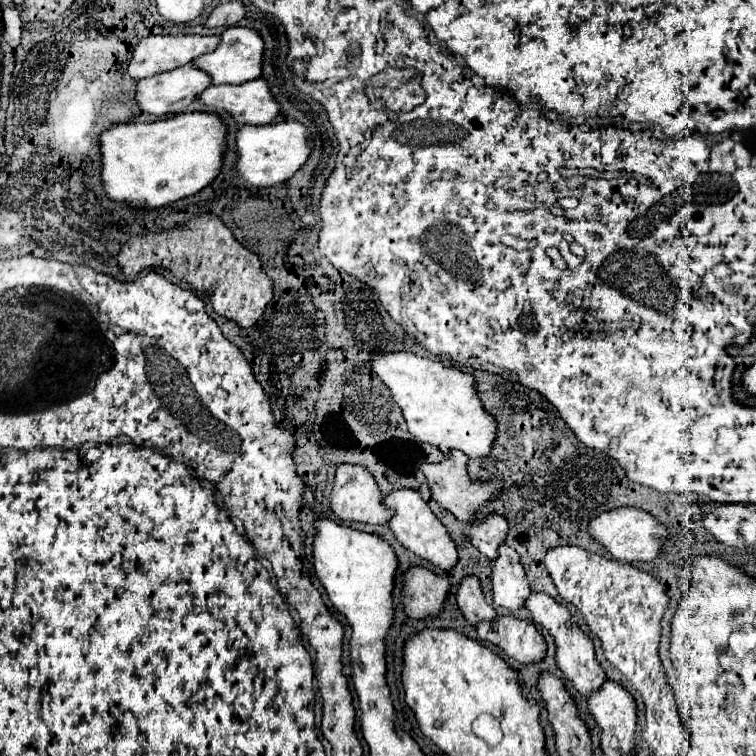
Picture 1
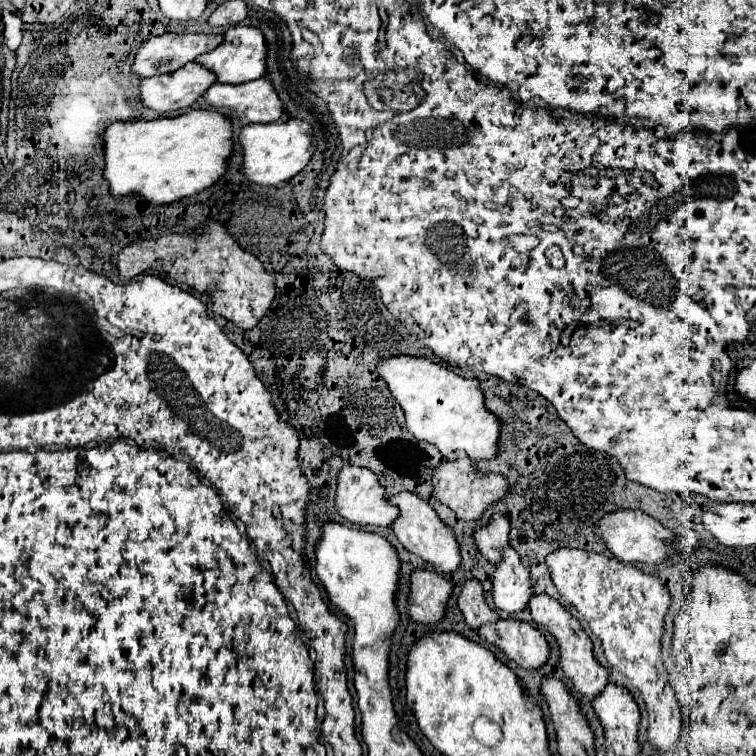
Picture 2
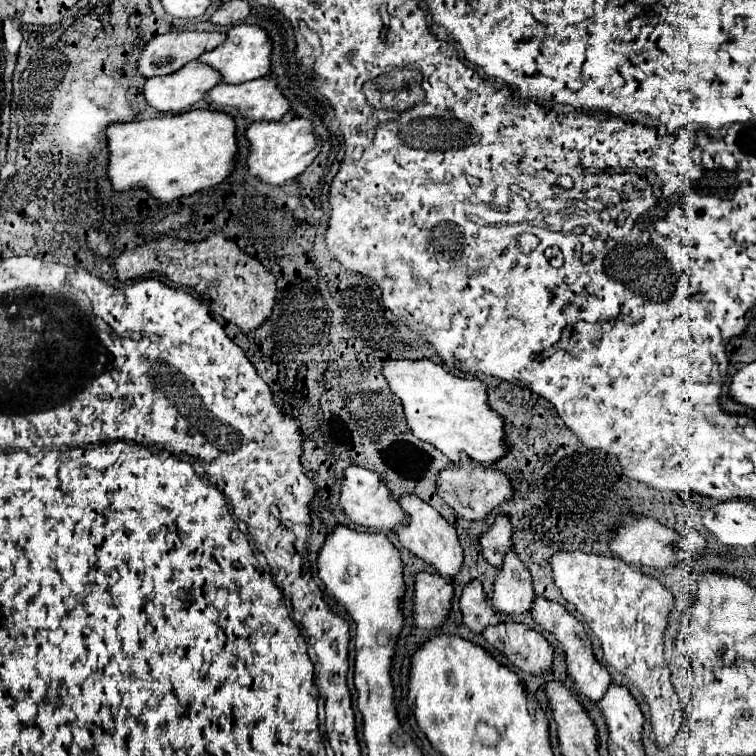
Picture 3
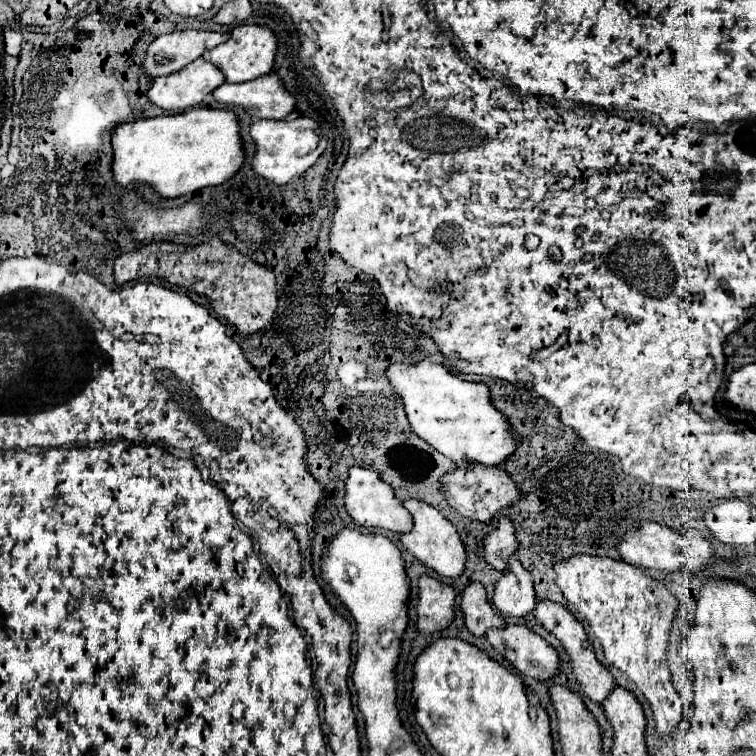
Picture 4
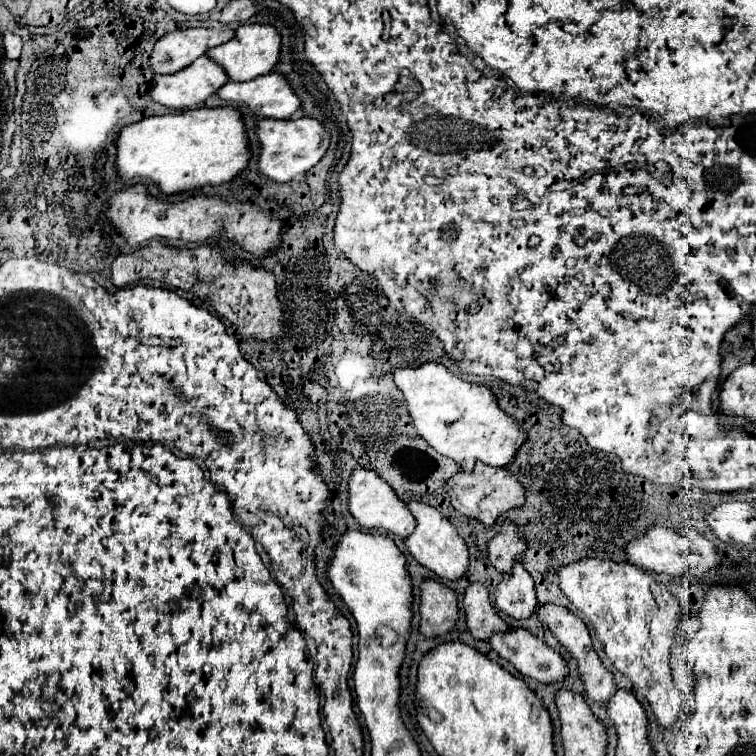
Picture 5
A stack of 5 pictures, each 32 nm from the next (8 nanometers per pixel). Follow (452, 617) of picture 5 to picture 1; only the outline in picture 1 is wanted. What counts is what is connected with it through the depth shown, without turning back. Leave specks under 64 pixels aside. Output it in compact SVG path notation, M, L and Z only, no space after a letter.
M412 566L402 578L402 606L406 616L422 620L442 610L444 598L450 590L446 576L440 576L424 566Z

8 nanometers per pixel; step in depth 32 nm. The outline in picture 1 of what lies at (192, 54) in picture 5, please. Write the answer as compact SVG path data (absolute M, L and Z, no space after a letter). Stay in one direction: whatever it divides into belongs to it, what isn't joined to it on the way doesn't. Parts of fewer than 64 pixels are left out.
M148 36L134 46L128 74L136 80L174 70L216 50L218 36Z

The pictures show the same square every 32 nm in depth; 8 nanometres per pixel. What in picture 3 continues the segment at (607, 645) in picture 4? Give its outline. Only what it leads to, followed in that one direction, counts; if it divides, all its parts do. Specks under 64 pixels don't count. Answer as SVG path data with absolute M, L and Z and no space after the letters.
M582 550L556 552L550 558L550 566L554 584L562 596L574 604L590 630L600 638L606 662L616 666L644 694L644 700L650 706L652 740L660 748L674 744L682 724L682 704L670 684L670 672L662 656L666 618L672 608L672 594L668 588L662 586L658 578L634 570L636 566L626 564L620 558L586 554Z

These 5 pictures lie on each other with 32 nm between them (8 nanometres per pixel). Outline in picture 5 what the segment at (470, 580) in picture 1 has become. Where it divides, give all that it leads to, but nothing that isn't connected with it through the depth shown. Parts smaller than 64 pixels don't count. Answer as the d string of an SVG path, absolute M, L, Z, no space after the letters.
M480 582L470 584L464 592L462 606L466 612L468 630L476 640L488 640L492 632L508 630L508 624L492 608L490 598L488 598L488 590L484 584L480 584Z

